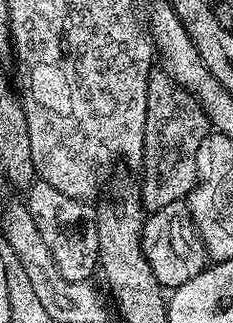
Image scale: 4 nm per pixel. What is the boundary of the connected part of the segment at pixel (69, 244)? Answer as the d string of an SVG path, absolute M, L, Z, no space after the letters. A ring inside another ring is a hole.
M36 179L26 192L25 203L29 214L33 214L37 231L53 253L53 259L61 274L69 283L88 283L92 279L91 275L100 271L96 209L88 201L61 194L61 190L56 190L55 187L49 186L49 182L40 179Z

